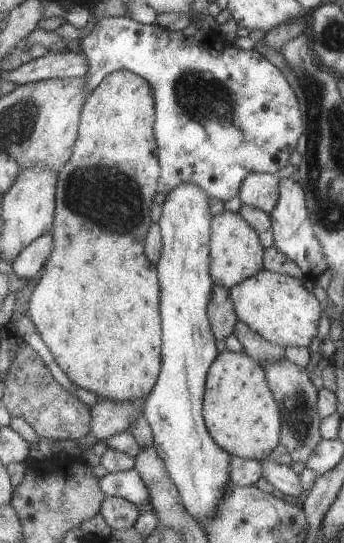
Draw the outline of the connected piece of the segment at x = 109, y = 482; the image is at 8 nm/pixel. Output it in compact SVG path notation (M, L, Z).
M137 469L107 473L99 479L106 496L121 497L142 509L150 506L150 492Z

